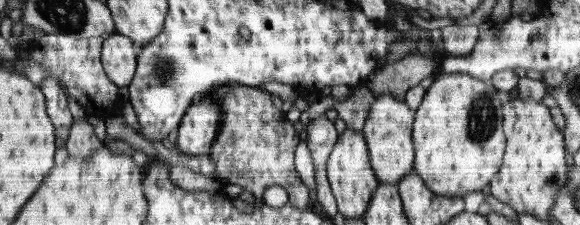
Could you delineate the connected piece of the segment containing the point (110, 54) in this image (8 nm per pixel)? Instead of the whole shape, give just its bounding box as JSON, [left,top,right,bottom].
[101,32,137,87]

